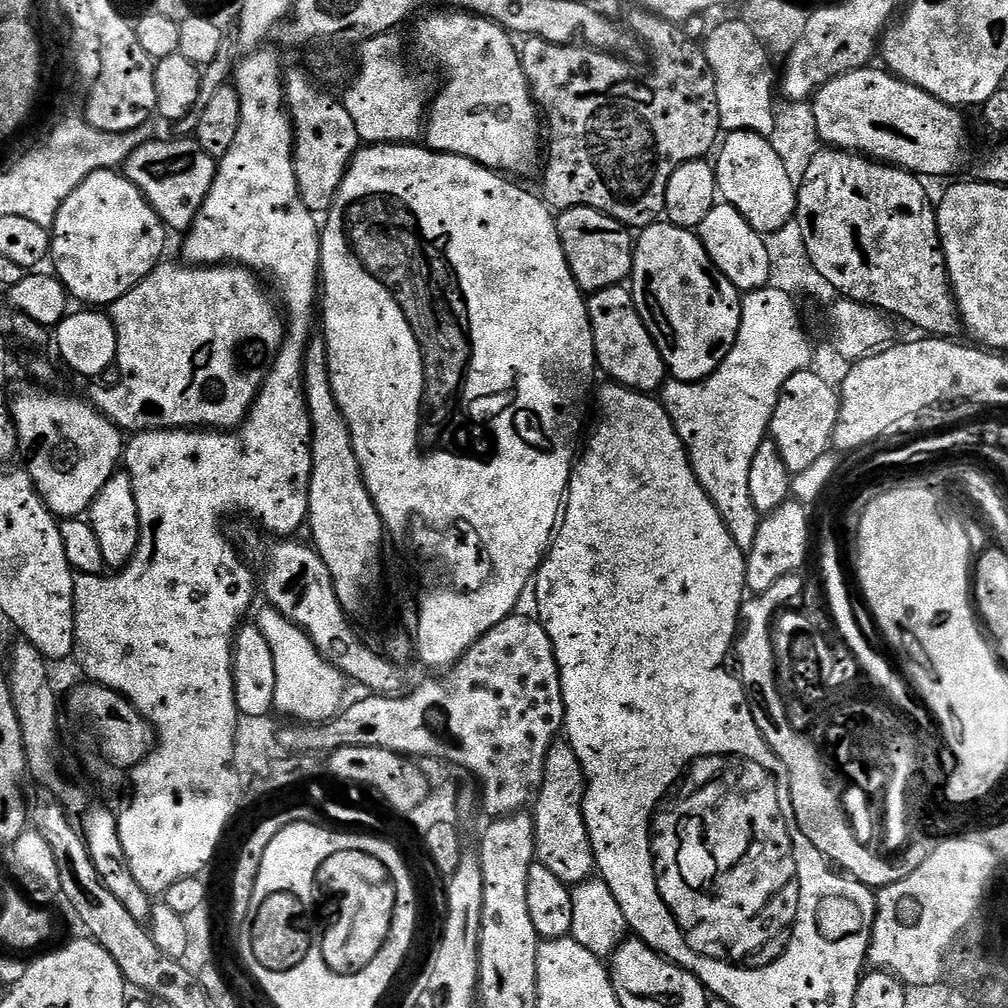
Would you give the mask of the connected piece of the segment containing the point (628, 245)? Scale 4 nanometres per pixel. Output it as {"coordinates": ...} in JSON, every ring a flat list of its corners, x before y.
{"coordinates":[[566,208,556,216,556,229,570,266,570,274,574,274,574,282,581,292,591,294,615,288,631,277,634,236,613,216,593,208]]}

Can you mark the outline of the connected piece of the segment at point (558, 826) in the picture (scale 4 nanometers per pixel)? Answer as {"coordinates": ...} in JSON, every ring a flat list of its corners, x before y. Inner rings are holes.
{"coordinates":[[567,742,549,744,547,752,544,753,544,781,539,792,536,793,534,801,536,812,531,813,534,822,534,838,536,839,536,860,544,864,546,870,558,874,558,878,562,878,562,882,569,886,575,886,589,879,596,866,596,859,588,841,588,831,584,821,585,787,584,771,582,762,578,762,578,754,574,754,574,750]]}

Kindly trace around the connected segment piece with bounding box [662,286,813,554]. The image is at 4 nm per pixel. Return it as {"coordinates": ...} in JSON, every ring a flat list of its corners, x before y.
{"coordinates":[[771,286,747,293,740,301,740,325,736,341,718,370,693,384,669,379,662,389,663,406,674,422,676,433,682,438,684,449,688,451,698,482,714,502,722,522,726,522,730,538,738,542,745,554,754,546,754,534,758,534,762,519,760,513,754,510,754,502,750,502,750,462,754,462,758,446,762,446,769,435,782,386,786,386,794,374,813,367,812,344,800,321,800,308,796,300,793,293]]}

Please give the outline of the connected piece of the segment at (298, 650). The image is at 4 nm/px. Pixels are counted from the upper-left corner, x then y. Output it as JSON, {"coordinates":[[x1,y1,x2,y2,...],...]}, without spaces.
{"coordinates":[[264,606,260,612,258,627,266,642,270,642,270,654,274,654,275,711,293,716,296,722,328,722,341,711,346,677,334,665,320,656,311,638,298,625,292,624,276,609]]}

